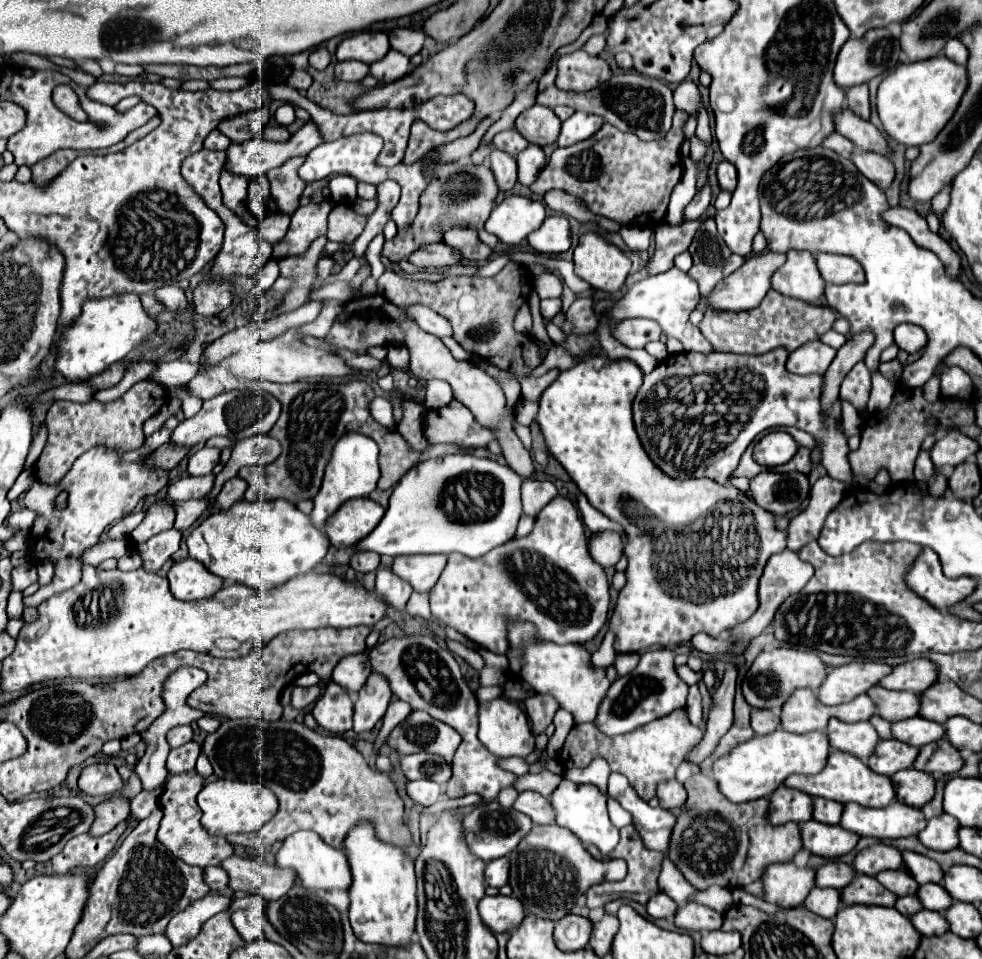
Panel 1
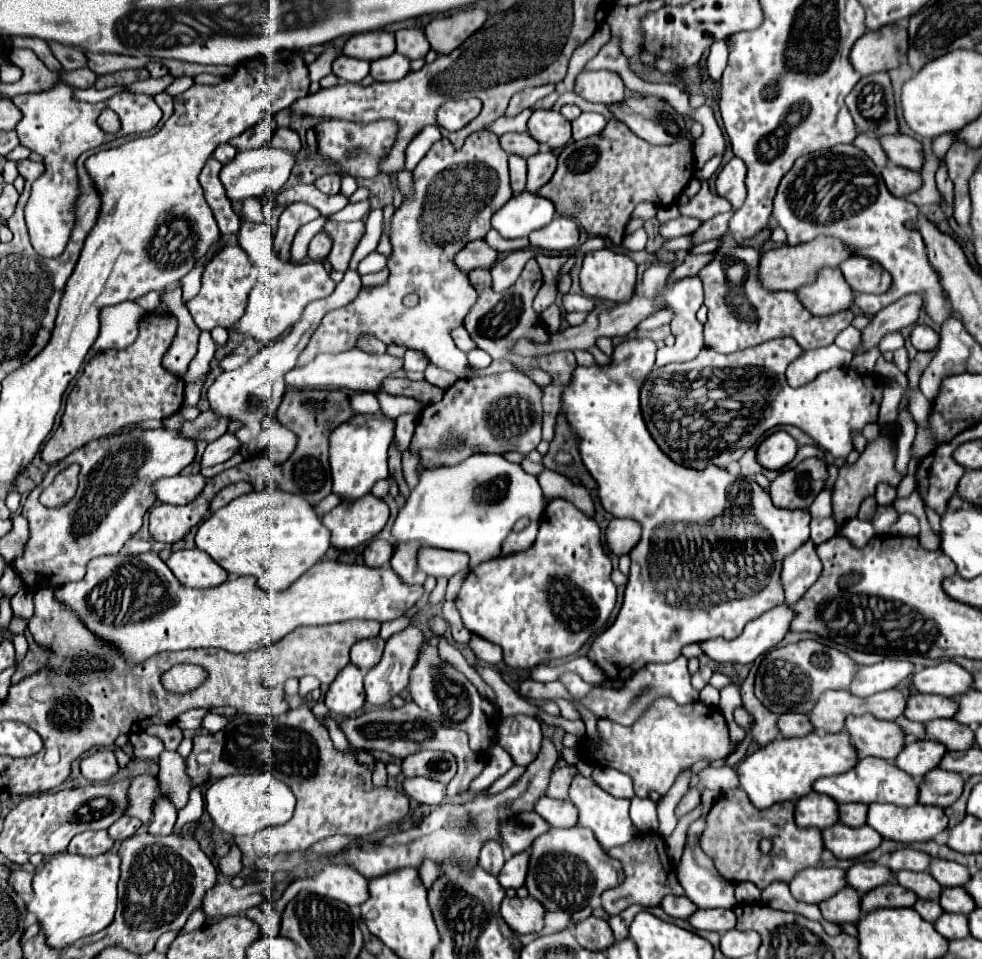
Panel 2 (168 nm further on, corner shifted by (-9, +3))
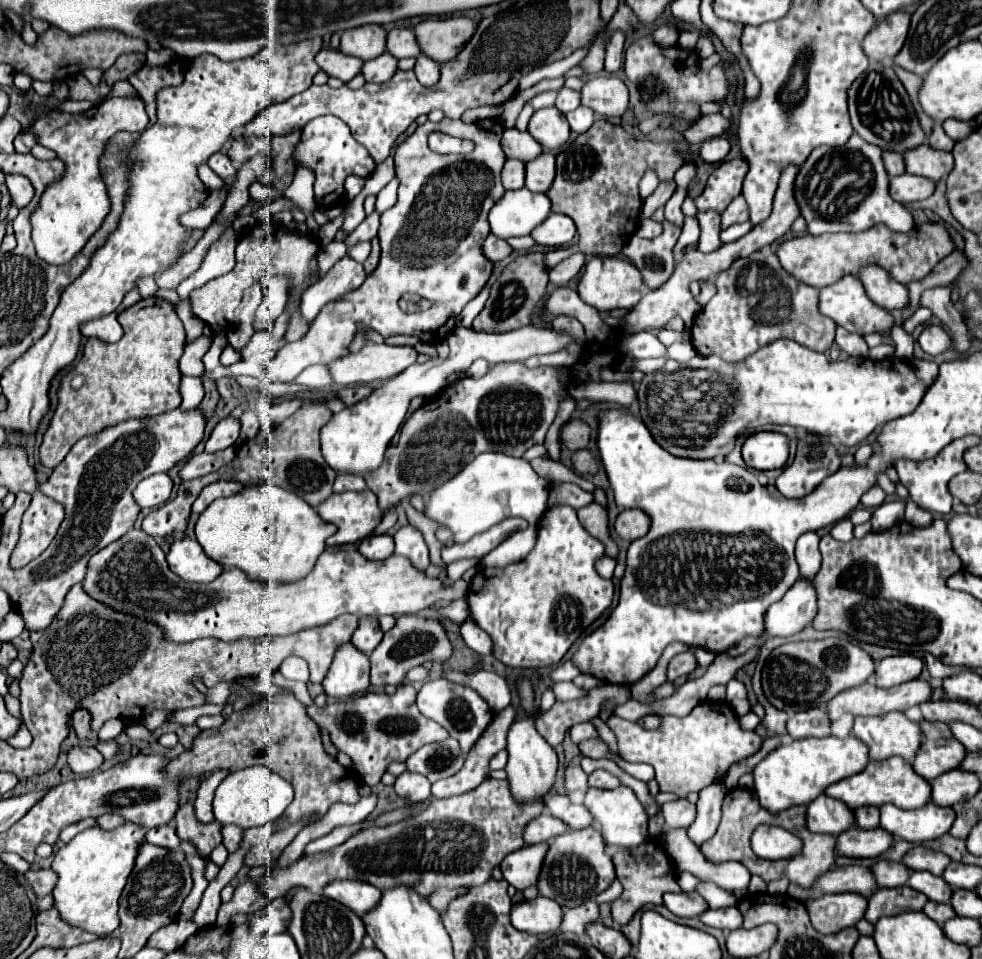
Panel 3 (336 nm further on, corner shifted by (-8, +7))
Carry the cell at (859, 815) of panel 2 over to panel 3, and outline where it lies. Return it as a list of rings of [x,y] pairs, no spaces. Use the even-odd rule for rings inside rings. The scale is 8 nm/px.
[[[864,807],[864,809],[856,809],[856,825],[860,829],[876,829],[880,825],[880,809],[872,809],[872,807]]]

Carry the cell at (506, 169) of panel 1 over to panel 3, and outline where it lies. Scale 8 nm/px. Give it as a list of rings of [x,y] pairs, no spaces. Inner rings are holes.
[[[506,159],[502,169],[504,189],[522,189],[524,187],[524,163],[516,159]]]

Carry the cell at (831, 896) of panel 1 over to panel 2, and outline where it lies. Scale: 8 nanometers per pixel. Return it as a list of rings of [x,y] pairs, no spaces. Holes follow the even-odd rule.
[[[843,887],[833,897],[819,903],[821,915],[831,923],[855,923],[861,917],[859,893],[853,887]]]

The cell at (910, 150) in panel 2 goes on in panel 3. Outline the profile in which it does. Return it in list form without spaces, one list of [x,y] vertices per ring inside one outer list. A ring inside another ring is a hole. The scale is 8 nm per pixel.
[[[926,143],[912,149],[912,151],[908,151],[904,157],[906,157],[906,171],[908,173],[928,177],[934,183],[944,179],[954,169],[952,153],[936,151]]]

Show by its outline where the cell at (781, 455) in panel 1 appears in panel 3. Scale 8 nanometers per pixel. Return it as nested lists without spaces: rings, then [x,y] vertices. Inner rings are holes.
[[[772,431],[752,433],[742,445],[742,459],[752,469],[780,469],[788,459],[788,439]]]

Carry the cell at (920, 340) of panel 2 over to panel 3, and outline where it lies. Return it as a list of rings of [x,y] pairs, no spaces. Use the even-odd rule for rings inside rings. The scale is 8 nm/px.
[[[928,325],[928,327],[920,333],[918,341],[920,341],[922,349],[924,349],[928,355],[940,355],[940,353],[944,353],[946,349],[950,349],[950,345],[952,345],[950,335],[948,335],[942,327],[938,327],[938,325]]]

